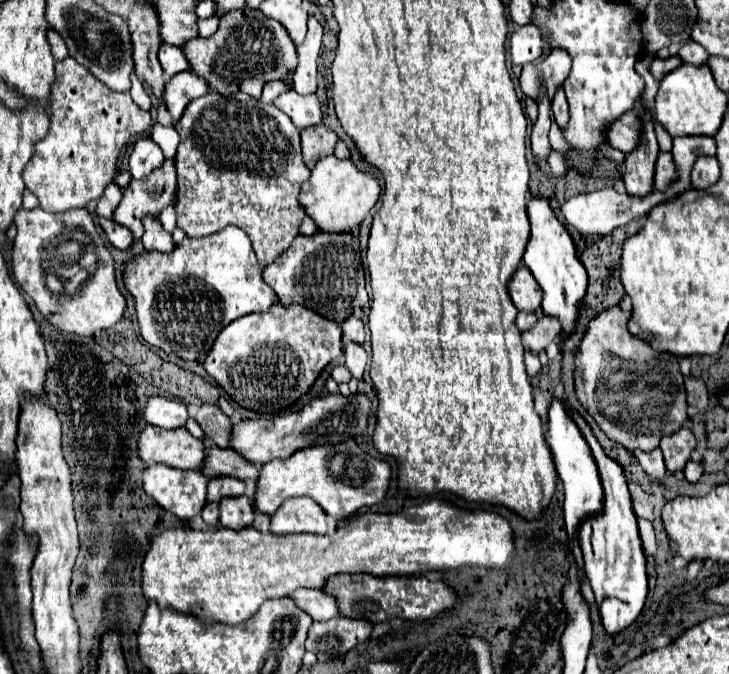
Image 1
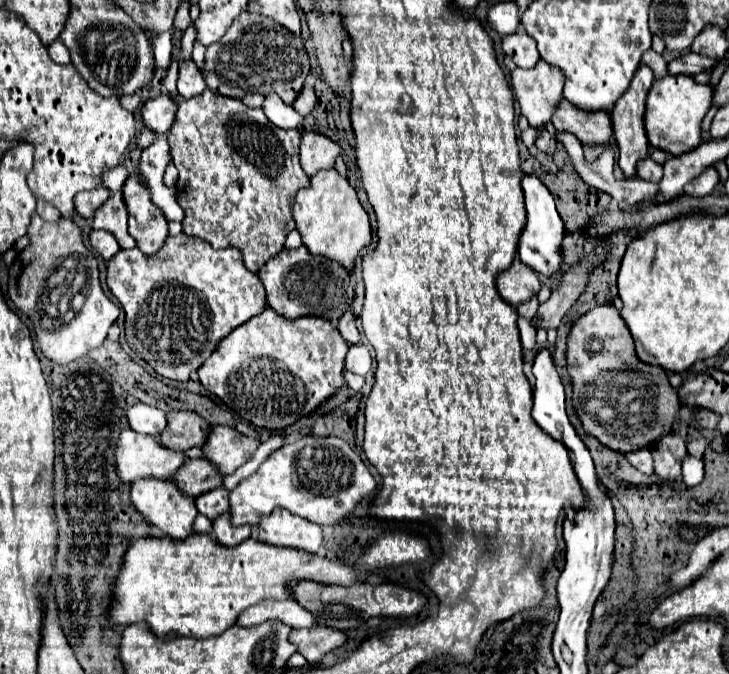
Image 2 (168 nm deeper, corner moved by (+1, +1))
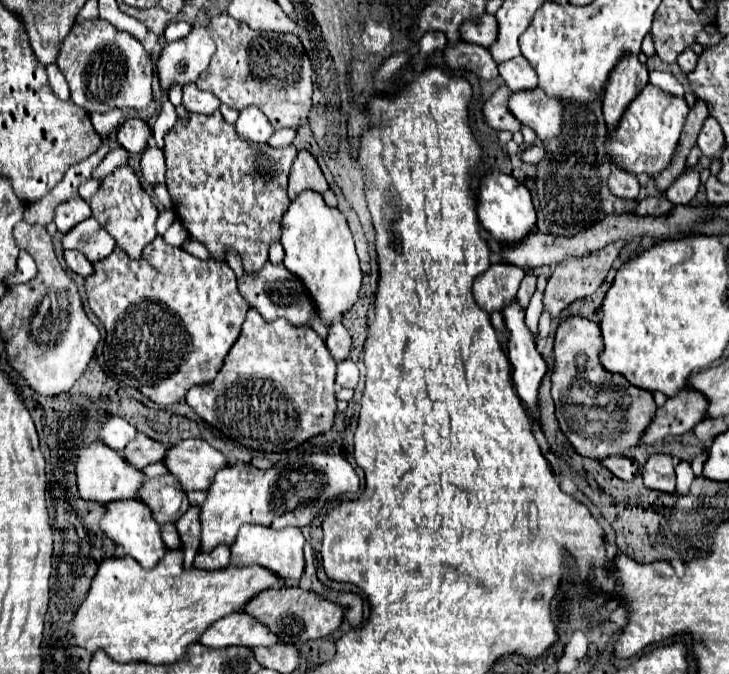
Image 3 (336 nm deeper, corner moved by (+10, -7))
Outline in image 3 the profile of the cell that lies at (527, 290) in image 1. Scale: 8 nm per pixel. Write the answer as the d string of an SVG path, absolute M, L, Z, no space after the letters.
M492 264L482 276L474 280L474 298L486 312L502 310L510 300L516 298L524 270L512 264Z

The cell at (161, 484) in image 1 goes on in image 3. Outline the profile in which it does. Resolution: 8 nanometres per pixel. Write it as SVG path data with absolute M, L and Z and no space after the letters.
M116 500L114 504L106 504L106 514L100 520L102 534L112 540L116 546L124 550L124 556L134 558L142 568L150 570L158 564L158 560L166 554L166 546L160 538L160 524L154 524L154 518L150 516L150 510L140 500Z

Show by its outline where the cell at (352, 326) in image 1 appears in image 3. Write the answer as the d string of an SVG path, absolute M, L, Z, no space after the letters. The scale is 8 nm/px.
M334 324L328 332L328 338L326 338L326 346L330 350L330 356L336 362L344 360L350 352L350 344L352 344L352 338L350 338L348 330L342 324Z

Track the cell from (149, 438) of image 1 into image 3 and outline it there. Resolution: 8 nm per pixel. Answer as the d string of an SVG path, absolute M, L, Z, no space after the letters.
M90 442L76 452L76 486L78 498L82 500L96 500L98 504L108 504L114 500L134 498L138 488L142 486L144 476L140 470L130 468L120 454L114 454L112 448L104 448L102 442Z

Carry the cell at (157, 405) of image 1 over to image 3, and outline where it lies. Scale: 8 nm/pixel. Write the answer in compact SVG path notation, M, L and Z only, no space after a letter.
M118 416L108 418L100 430L100 440L116 452L122 452L134 436L136 436L136 428Z

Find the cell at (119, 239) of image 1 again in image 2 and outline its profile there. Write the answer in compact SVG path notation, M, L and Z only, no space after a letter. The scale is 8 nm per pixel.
M93 230L89 238L91 238L93 248L95 248L105 260L111 260L111 258L121 250L121 246L117 244L117 238L115 238L111 232L105 232L105 230Z

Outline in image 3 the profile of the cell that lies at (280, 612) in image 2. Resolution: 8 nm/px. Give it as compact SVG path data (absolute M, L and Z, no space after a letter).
M244 612L228 614L206 628L206 632L198 638L198 642L206 648L228 648L228 646L270 646L278 644L278 636L274 636L268 628L262 628L258 620Z

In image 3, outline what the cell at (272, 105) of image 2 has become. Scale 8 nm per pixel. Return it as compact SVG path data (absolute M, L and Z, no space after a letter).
M244 108L234 126L242 140L254 144L268 142L268 138L274 134L274 128L270 128L270 122L266 122L266 116L262 116L258 108Z

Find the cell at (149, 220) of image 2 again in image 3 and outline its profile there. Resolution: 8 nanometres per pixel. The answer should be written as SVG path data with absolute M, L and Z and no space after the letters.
M128 164L120 166L118 170L114 170L112 174L100 180L98 192L90 198L90 208L98 224L116 240L120 248L124 248L124 252L130 258L138 258L142 254L142 248L158 236L156 232L158 208L154 206L152 198L146 194L146 190L140 186L138 176Z

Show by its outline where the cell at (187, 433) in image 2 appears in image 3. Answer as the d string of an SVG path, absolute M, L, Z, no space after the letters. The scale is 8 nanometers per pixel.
M136 434L136 438L134 438L134 440L124 448L124 452L122 452L124 460L126 460L130 466L138 468L138 470L142 470L142 468L148 466L148 464L160 462L164 454L166 454L166 448L164 448L160 442L148 438L146 434Z

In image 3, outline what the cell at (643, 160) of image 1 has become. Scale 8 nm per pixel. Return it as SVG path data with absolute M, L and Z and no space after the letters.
M636 54L622 56L614 70L610 72L608 86L604 92L604 118L608 124L608 130L612 130L626 106L638 96L638 92L648 84L648 70L638 60Z

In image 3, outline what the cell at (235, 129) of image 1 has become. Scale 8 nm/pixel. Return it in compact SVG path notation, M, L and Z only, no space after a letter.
M220 112L212 116L190 114L190 120L178 120L174 130L166 136L166 186L174 202L174 210L182 226L188 230L192 240L202 242L214 260L224 260L228 250L236 250L242 256L246 272L258 272L268 260L268 248L282 234L282 216L288 210L288 176L298 150L294 146L272 148L268 144L246 144L238 140L234 126L222 120Z

